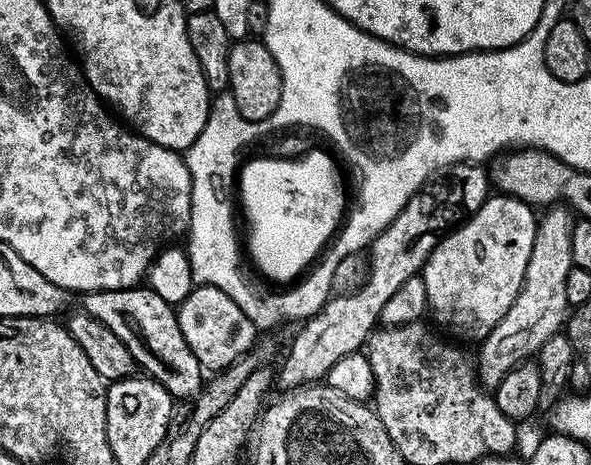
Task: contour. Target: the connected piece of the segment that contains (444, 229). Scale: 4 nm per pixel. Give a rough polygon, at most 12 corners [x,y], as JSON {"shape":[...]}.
{"shape":[[479,163],[413,194],[371,242],[363,286],[298,326],[278,370],[322,382],[381,307],[488,196]]}

